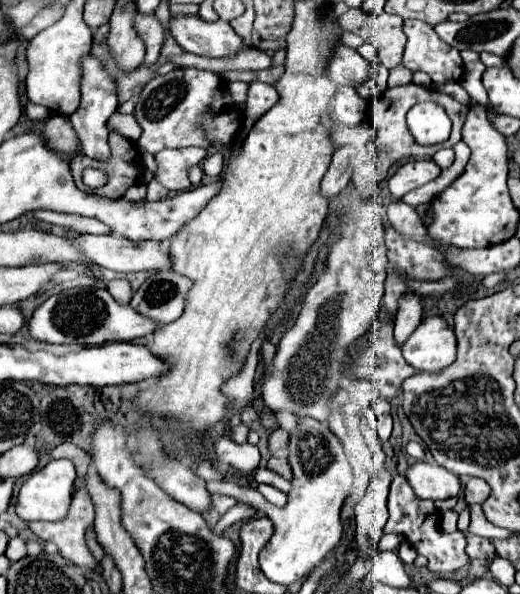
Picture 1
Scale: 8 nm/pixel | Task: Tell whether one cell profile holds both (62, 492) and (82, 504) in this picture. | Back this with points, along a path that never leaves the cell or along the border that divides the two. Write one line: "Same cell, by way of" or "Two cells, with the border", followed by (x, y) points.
Two cells, with the border (27, 522), (37, 520), (54, 522), (59, 521), (59, 518), (64, 518), (68, 514), (68, 509), (73, 499), (75, 480), (77, 479), (77, 477)

